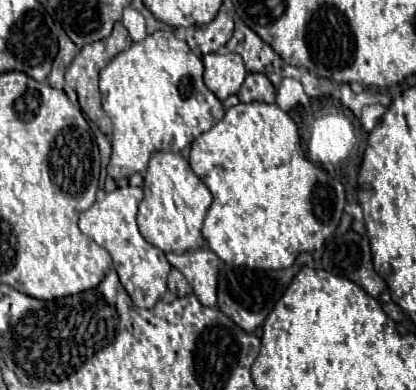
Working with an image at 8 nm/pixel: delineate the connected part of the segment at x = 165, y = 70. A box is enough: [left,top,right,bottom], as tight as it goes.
[100,31,224,179]

